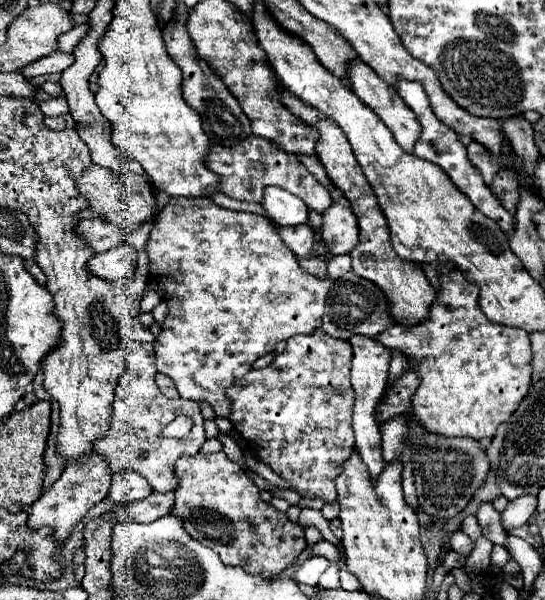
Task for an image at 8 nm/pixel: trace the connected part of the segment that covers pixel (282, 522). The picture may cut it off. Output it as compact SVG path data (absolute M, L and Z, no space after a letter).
M225 452L217 454L203 454L197 456L183 456L175 464L175 474L179 478L179 486L175 490L175 506L171 510L173 516L179 516L183 520L185 530L207 548L215 550L219 558L229 566L241 566L249 574L265 576L265 580L277 578L285 568L295 564L297 556L305 550L305 532L297 522L291 522L285 514L281 514L277 508L273 508L269 502L261 500L259 488L255 482L235 464L231 462Z

